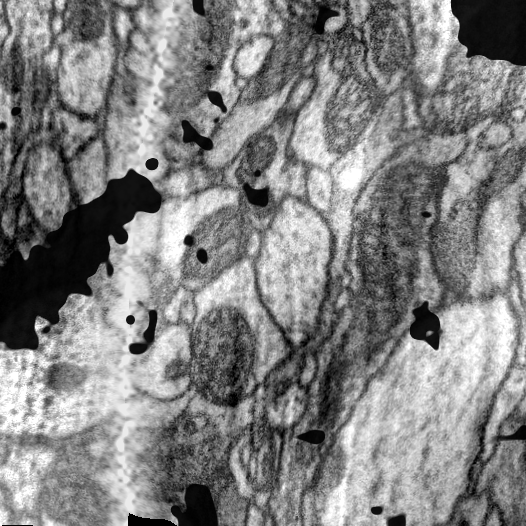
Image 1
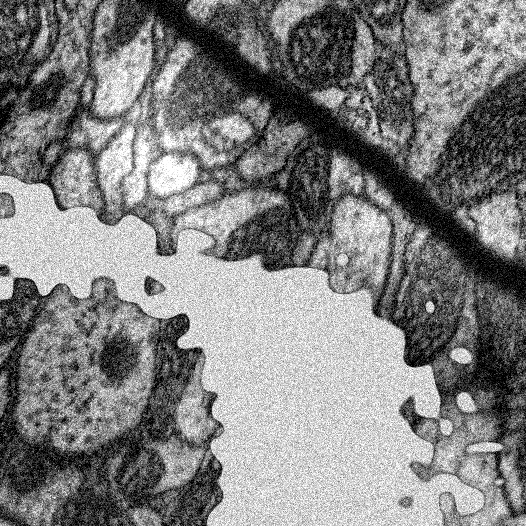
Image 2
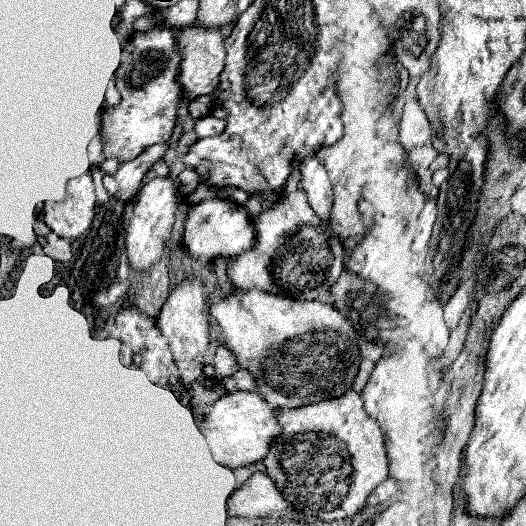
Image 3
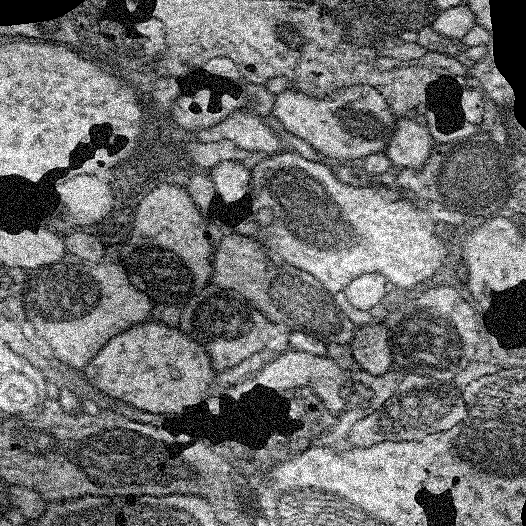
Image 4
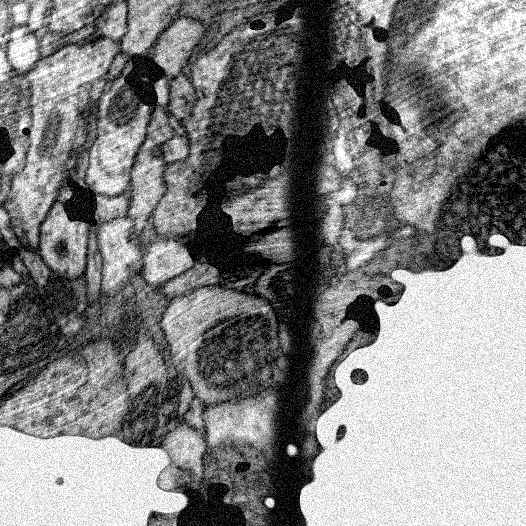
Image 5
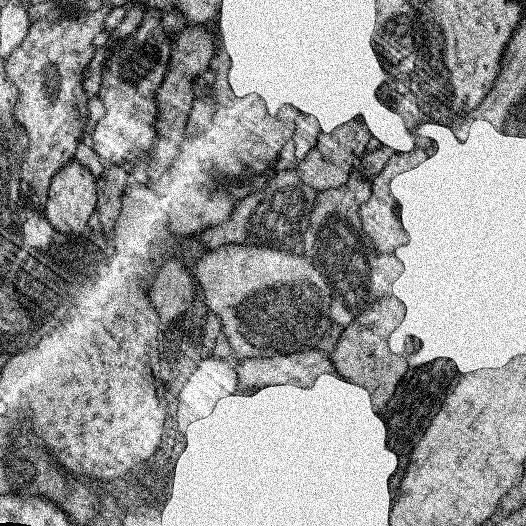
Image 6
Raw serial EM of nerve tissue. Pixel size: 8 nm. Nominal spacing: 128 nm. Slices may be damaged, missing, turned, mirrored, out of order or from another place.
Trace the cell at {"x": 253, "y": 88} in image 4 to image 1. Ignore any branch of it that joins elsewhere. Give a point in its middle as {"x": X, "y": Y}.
{"x": 71, "y": 131}

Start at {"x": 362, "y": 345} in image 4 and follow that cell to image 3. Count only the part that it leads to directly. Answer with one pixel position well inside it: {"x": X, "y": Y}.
{"x": 416, "y": 131}

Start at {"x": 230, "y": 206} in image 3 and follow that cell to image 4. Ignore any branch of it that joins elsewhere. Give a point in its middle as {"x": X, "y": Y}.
{"x": 232, "y": 183}

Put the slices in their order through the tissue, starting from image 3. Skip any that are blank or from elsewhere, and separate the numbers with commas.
3, 6, 5, 1, 2, 4

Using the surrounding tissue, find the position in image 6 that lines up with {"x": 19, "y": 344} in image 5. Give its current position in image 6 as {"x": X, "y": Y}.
{"x": 31, "y": 305}

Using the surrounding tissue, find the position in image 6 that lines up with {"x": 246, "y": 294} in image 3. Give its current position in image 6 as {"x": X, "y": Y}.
{"x": 238, "y": 252}

